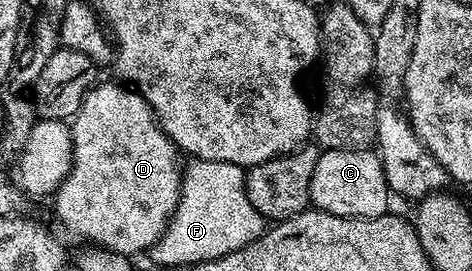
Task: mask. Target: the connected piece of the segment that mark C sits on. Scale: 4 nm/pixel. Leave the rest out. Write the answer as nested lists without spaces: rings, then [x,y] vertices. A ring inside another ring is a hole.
[[[330,148],[321,151],[314,178],[310,178],[310,204],[321,212],[346,218],[374,218],[389,211],[390,193],[379,155],[368,148]]]

